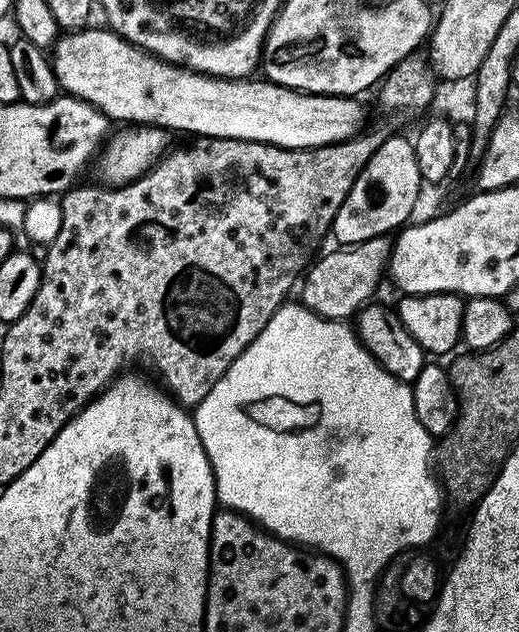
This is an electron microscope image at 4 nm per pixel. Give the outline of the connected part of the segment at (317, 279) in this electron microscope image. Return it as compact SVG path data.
M381 234L372 240L364 240L358 246L334 248L338 250L332 251L331 254L323 253L305 271L301 279L301 305L307 306L310 313L319 314L321 318L353 319L358 311L373 299L370 297L377 292L378 281L387 273L391 245L391 239Z

